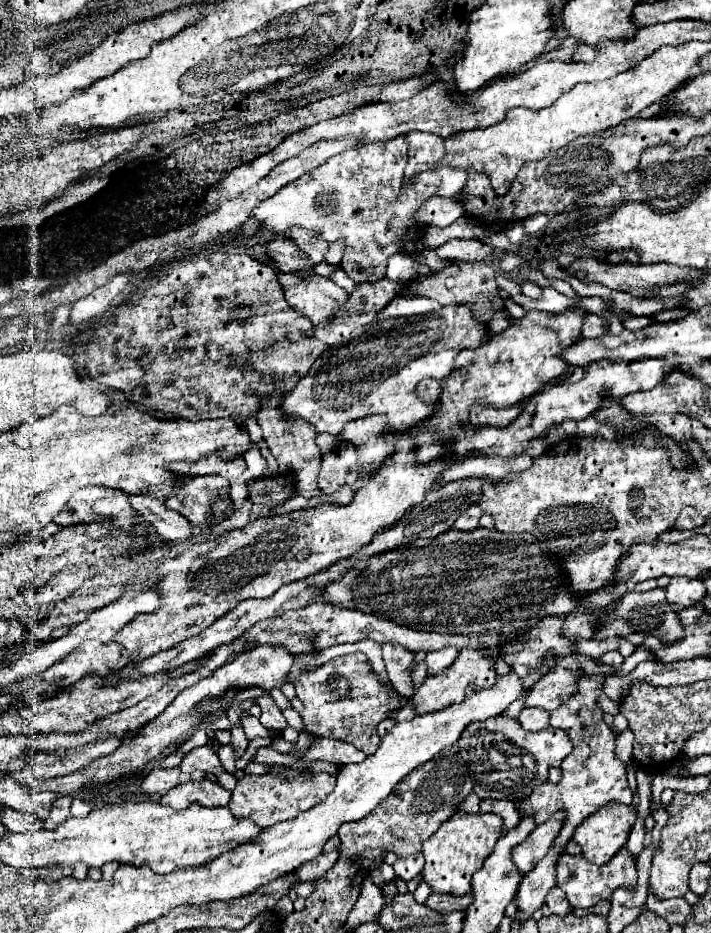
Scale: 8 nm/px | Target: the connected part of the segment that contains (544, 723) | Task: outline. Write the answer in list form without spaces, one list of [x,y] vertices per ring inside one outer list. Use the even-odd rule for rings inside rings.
[[[524,708],[520,712],[520,724],[528,730],[544,730],[550,728],[550,712],[544,708]]]

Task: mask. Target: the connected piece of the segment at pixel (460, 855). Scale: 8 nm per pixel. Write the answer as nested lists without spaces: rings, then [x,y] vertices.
[[[456,812],[452,820],[444,822],[440,826],[440,832],[434,832],[422,848],[422,854],[426,858],[422,880],[432,888],[432,892],[438,894],[452,894],[452,896],[464,896],[468,894],[472,874],[482,868],[482,862],[490,856],[494,850],[496,840],[500,838],[502,820],[496,814],[468,814],[468,812]]]

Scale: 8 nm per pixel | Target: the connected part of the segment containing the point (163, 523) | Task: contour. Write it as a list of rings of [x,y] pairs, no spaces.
[[[142,494],[130,498],[136,512],[144,516],[168,544],[188,544],[192,538],[192,524],[182,514],[164,508],[162,502],[162,498],[148,498]]]

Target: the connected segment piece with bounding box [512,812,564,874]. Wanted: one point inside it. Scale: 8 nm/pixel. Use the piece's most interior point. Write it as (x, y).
(526, 855)

